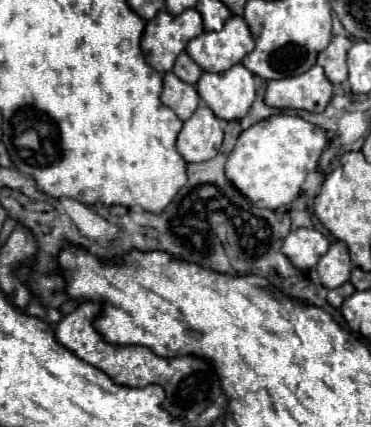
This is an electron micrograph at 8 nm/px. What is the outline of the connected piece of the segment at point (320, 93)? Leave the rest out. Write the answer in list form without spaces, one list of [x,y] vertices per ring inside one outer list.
[[[313,66],[299,76],[271,80],[265,92],[265,104],[273,108],[295,108],[323,112],[333,98],[333,84],[321,66]]]

